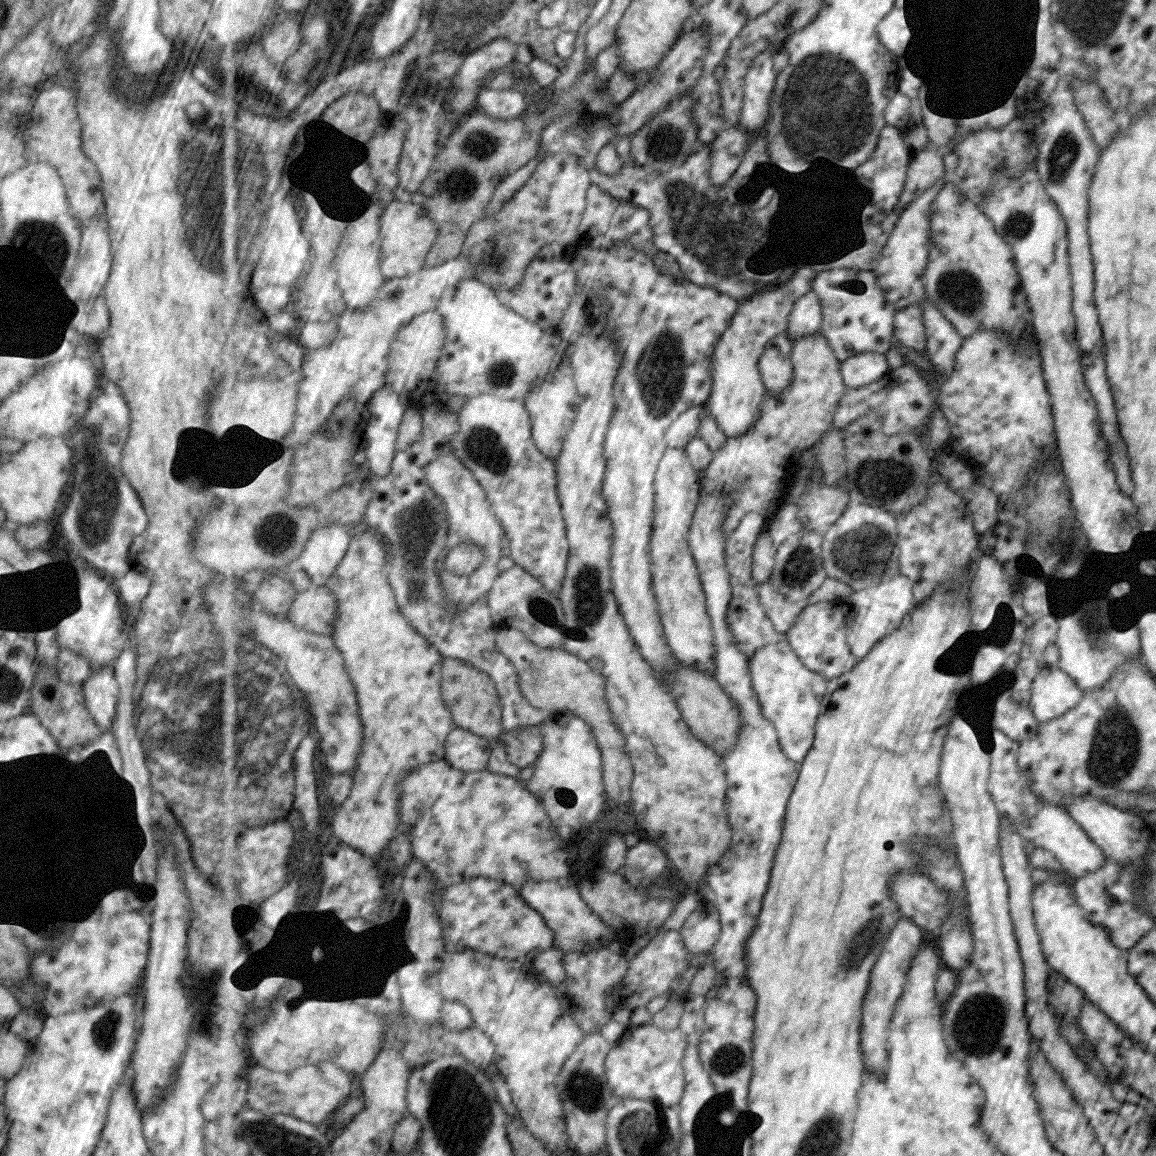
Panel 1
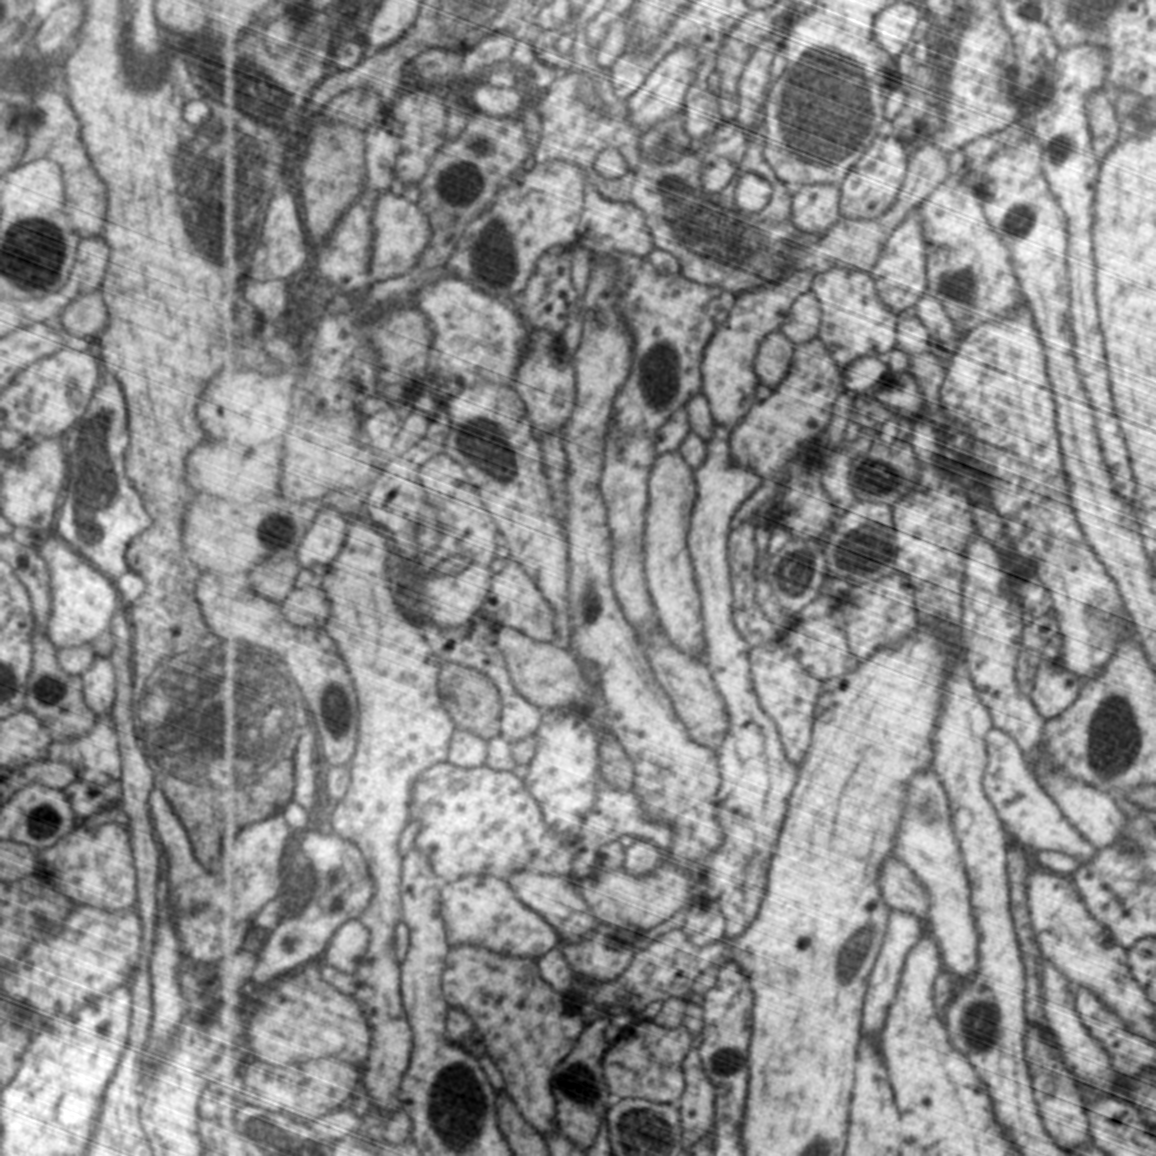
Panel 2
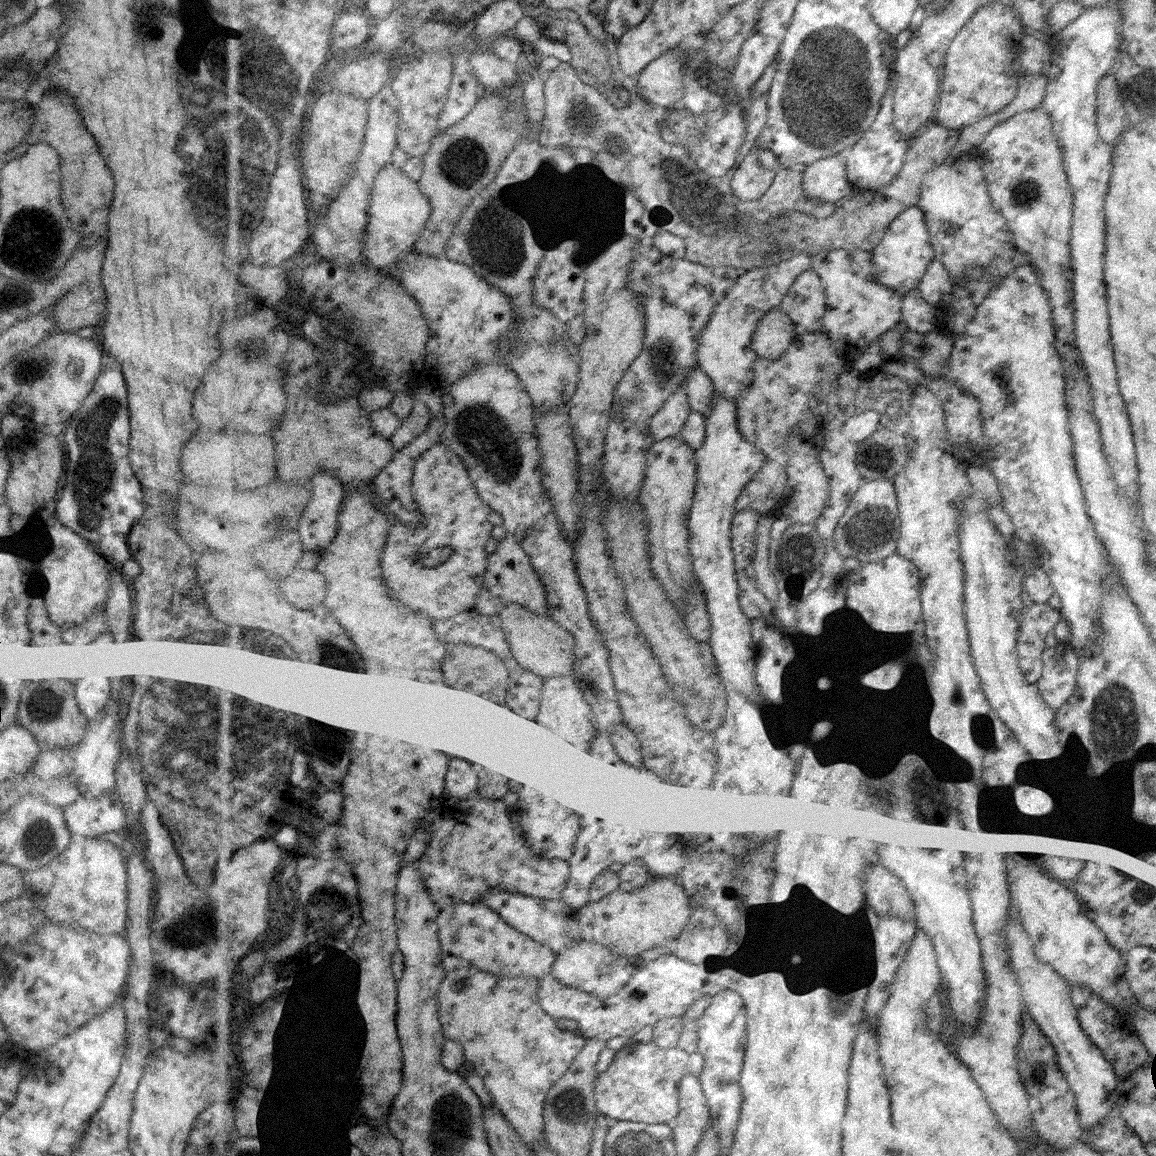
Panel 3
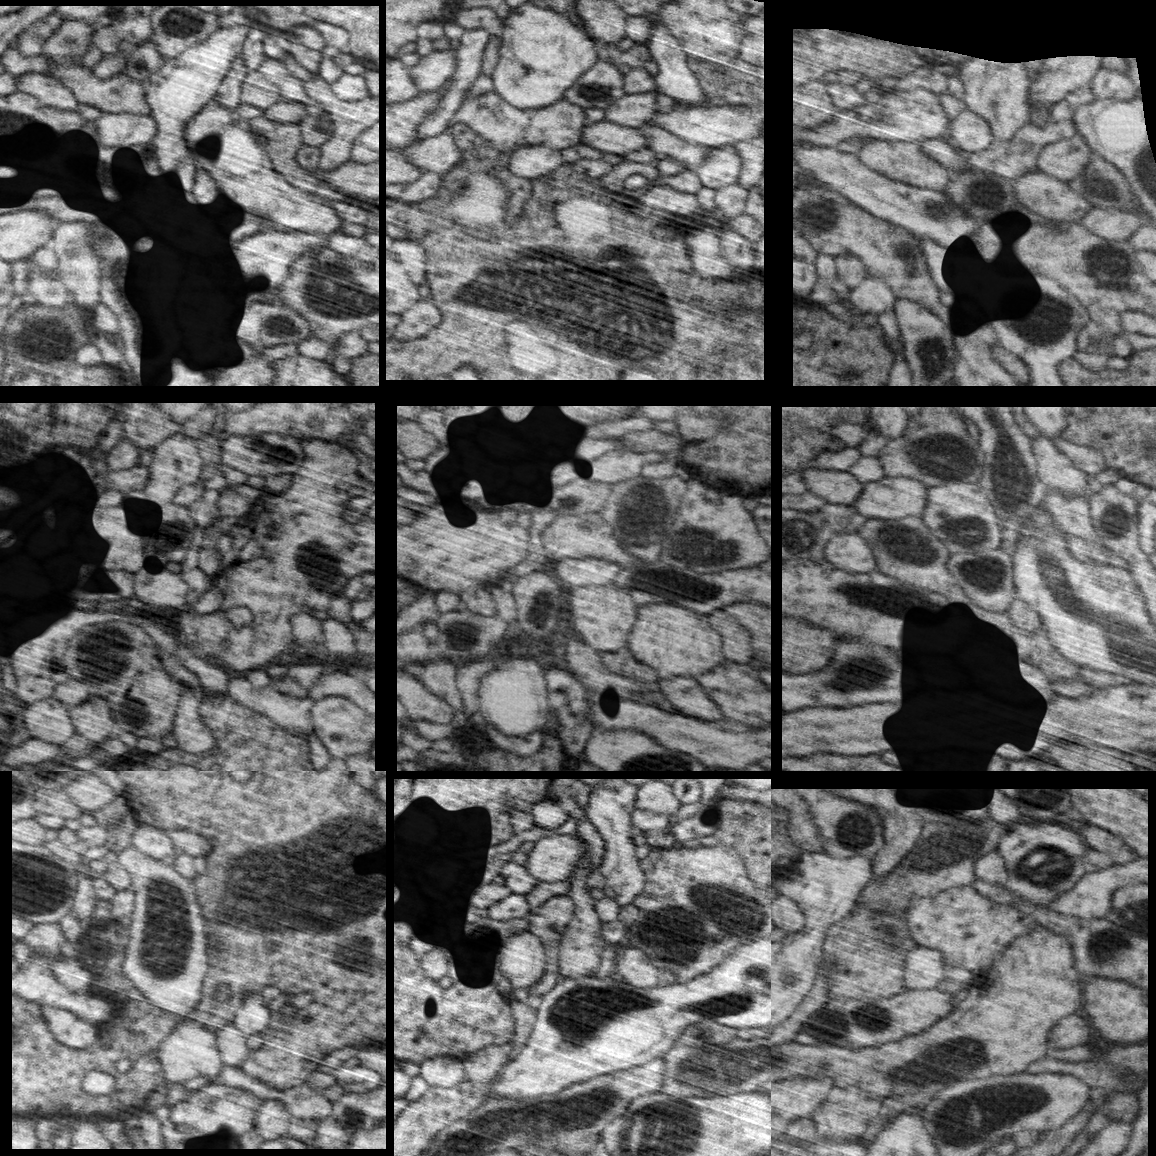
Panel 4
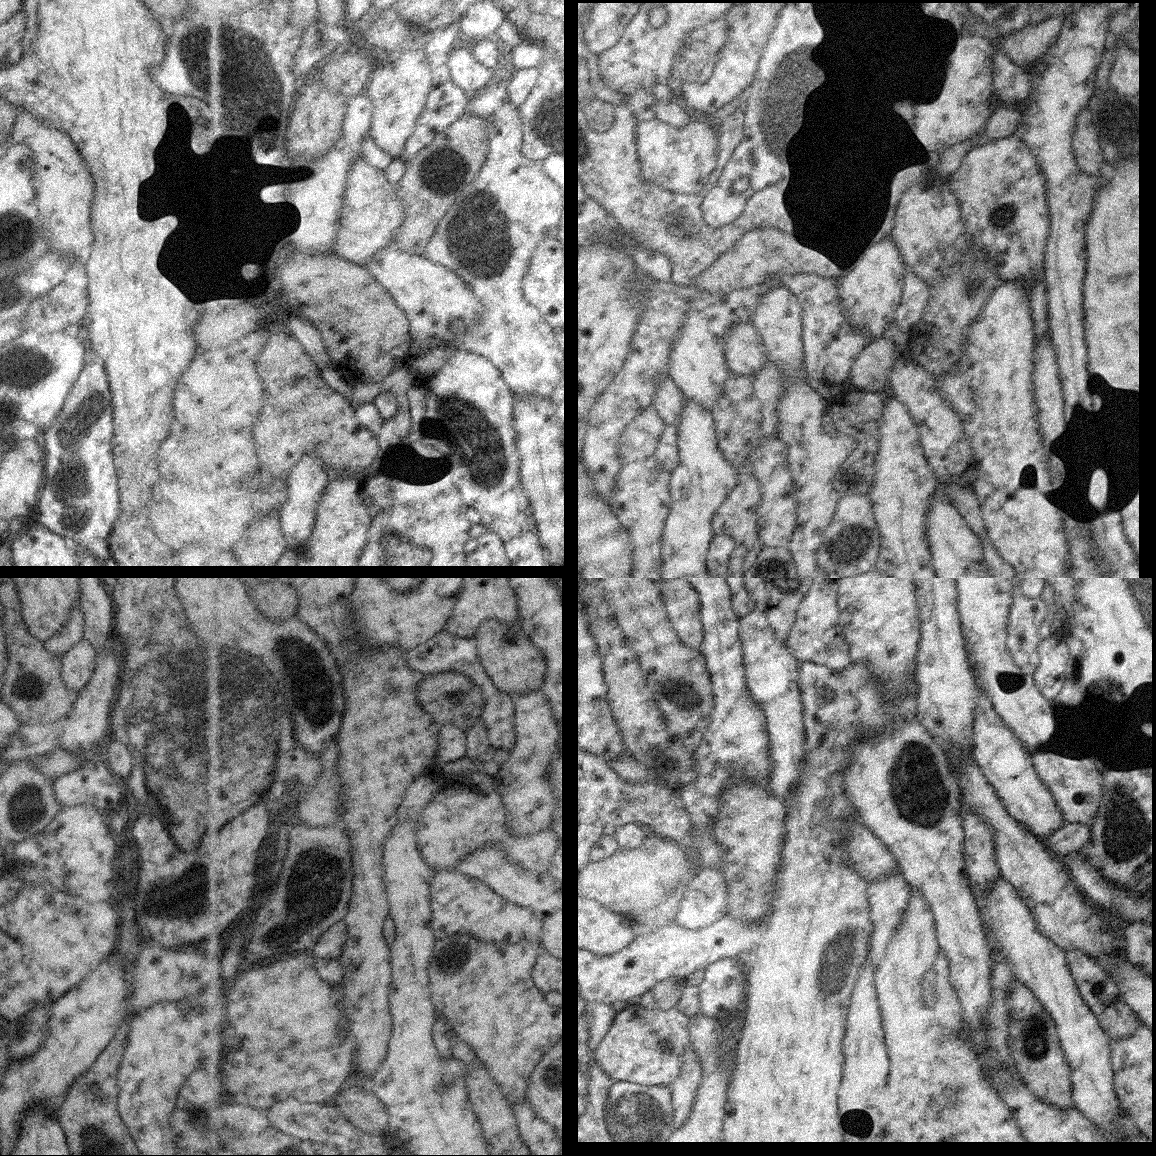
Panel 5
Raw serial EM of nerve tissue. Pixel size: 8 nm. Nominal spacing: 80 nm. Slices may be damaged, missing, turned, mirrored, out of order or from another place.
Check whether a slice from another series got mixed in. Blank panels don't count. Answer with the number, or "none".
4

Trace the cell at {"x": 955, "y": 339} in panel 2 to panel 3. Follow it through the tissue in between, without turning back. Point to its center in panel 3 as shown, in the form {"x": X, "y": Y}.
{"x": 938, "y": 287}

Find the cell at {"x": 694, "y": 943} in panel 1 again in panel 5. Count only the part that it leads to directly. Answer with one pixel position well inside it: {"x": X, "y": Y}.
{"x": 706, "y": 901}

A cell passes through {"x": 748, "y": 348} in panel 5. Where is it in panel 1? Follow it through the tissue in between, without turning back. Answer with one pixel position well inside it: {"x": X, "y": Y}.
{"x": 778, "y": 365}

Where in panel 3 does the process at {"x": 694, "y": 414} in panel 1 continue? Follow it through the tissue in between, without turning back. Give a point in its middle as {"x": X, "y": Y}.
{"x": 668, "y": 422}

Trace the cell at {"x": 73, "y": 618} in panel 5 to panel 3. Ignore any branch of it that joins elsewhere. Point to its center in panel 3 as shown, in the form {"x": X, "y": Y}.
{"x": 78, "y": 638}

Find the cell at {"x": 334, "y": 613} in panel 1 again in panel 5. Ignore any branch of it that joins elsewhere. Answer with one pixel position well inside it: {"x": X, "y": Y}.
{"x": 281, "y": 602}

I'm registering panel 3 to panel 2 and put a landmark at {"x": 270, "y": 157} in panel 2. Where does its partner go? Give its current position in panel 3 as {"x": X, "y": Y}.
{"x": 274, "y": 139}

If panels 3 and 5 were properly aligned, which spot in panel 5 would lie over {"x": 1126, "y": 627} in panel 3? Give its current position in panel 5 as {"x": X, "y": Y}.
{"x": 1119, "y": 622}

